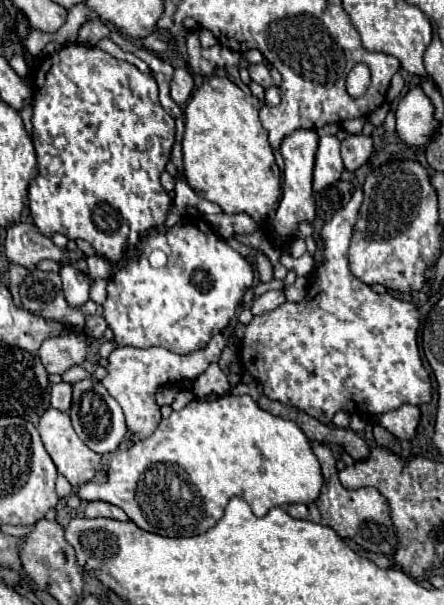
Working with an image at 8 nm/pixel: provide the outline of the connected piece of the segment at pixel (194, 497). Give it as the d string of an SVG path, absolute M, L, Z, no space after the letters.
M224 394L224 396L216 396L216 398L202 398L202 400L192 400L190 404L186 404L182 410L178 412L172 412L168 418L162 418L158 428L154 430L152 436L148 438L142 438L138 442L134 442L128 450L116 450L112 456L110 456L110 462L108 462L108 482L106 484L92 484L92 482L86 482L84 486L80 486L76 490L76 494L90 502L90 500L104 500L104 502L110 502L110 504L116 504L120 506L128 518L140 526L142 530L148 530L148 532L154 532L154 534L162 534L162 536L194 536L194 534L204 534L206 530L210 530L224 514L224 508L228 504L228 500L232 496L242 496L252 512L256 516L264 516L272 506L284 506L284 504L310 504L318 498L320 494L320 488L322 488L324 480L322 480L322 470L320 470L320 464L318 464L318 458L314 456L312 448L310 448L310 442L308 438L304 436L304 432L292 422L292 420L284 420L284 418L278 418L266 410L262 410L250 396L242 394Z

